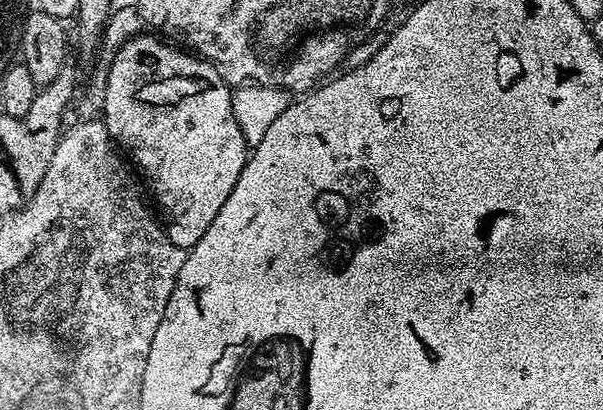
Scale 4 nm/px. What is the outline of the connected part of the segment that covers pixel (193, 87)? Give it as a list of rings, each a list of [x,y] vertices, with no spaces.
[[[145,36],[131,37],[110,58],[107,86],[101,94],[101,120],[107,126],[112,142],[132,162],[135,160],[151,180],[155,197],[167,212],[167,238],[186,251],[209,231],[213,219],[217,219],[217,211],[221,211],[225,199],[233,195],[233,187],[237,187],[237,179],[241,179],[241,171],[249,156],[249,146],[235,118],[237,106],[232,86],[223,74],[210,61],[162,36]]]

